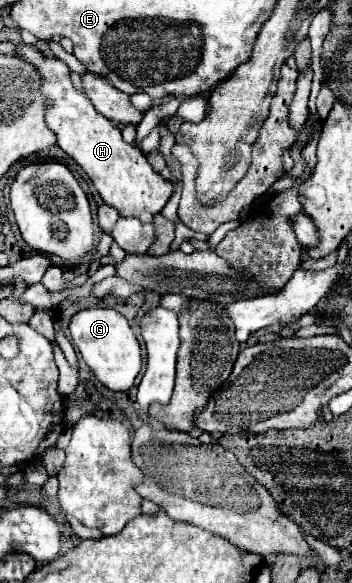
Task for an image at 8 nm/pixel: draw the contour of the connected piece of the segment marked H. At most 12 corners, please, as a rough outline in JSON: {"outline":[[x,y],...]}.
{"outline":[[16,49],[44,79],[46,123],[122,217],[152,223],[174,193],[70,81]]}

